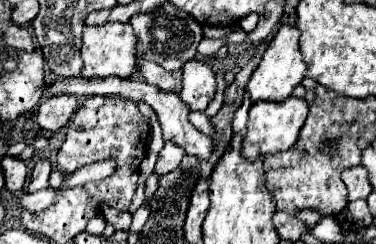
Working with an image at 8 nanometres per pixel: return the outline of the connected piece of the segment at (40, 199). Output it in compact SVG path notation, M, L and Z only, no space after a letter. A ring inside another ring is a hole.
M44 188L40 192L34 192L34 194L24 194L22 200L18 202L20 208L26 208L30 212L40 212L44 208L48 208L50 204L54 204L54 200L60 198L60 192L62 188Z

